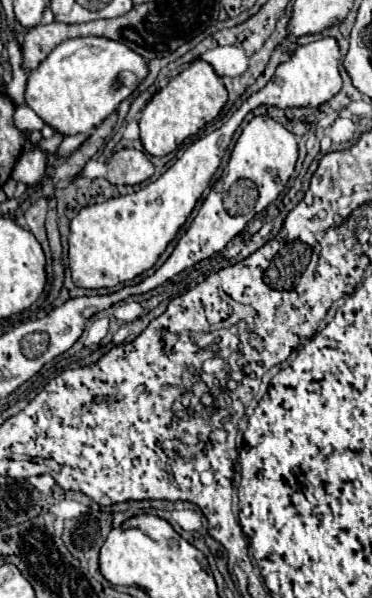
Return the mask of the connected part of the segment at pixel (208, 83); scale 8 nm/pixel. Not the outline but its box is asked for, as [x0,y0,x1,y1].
[139,60,227,156]

